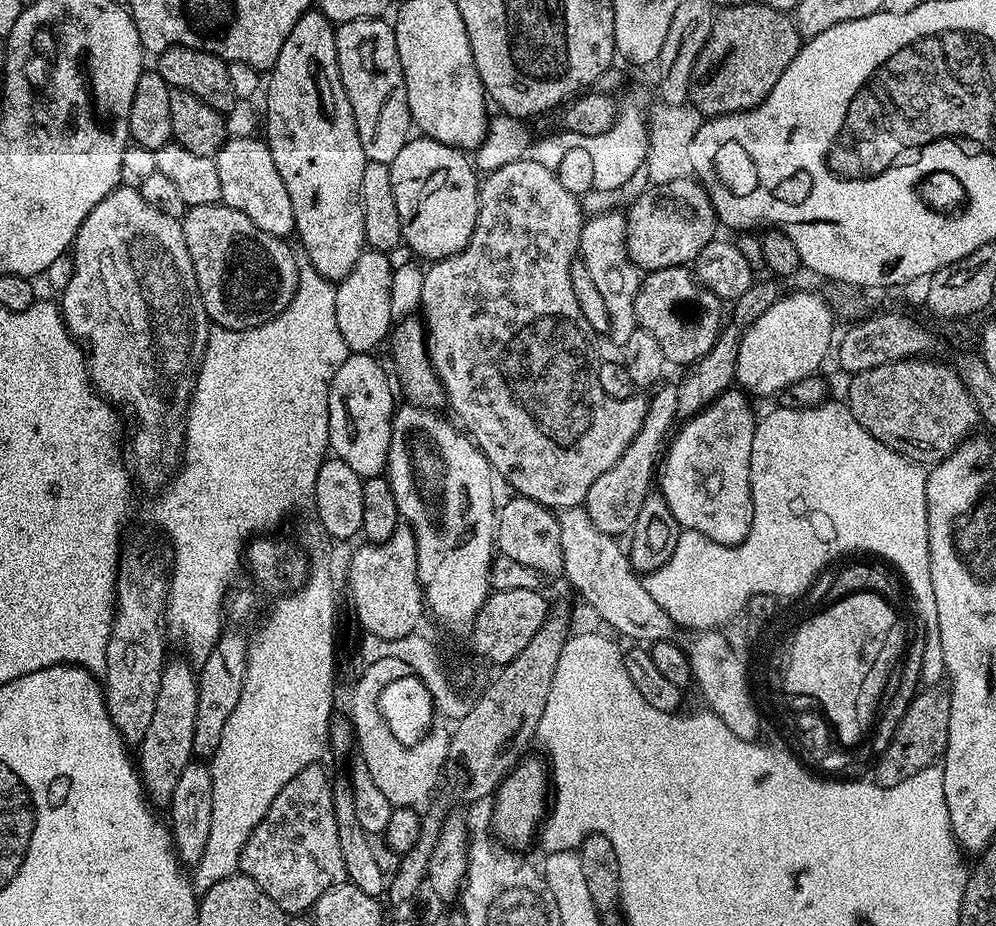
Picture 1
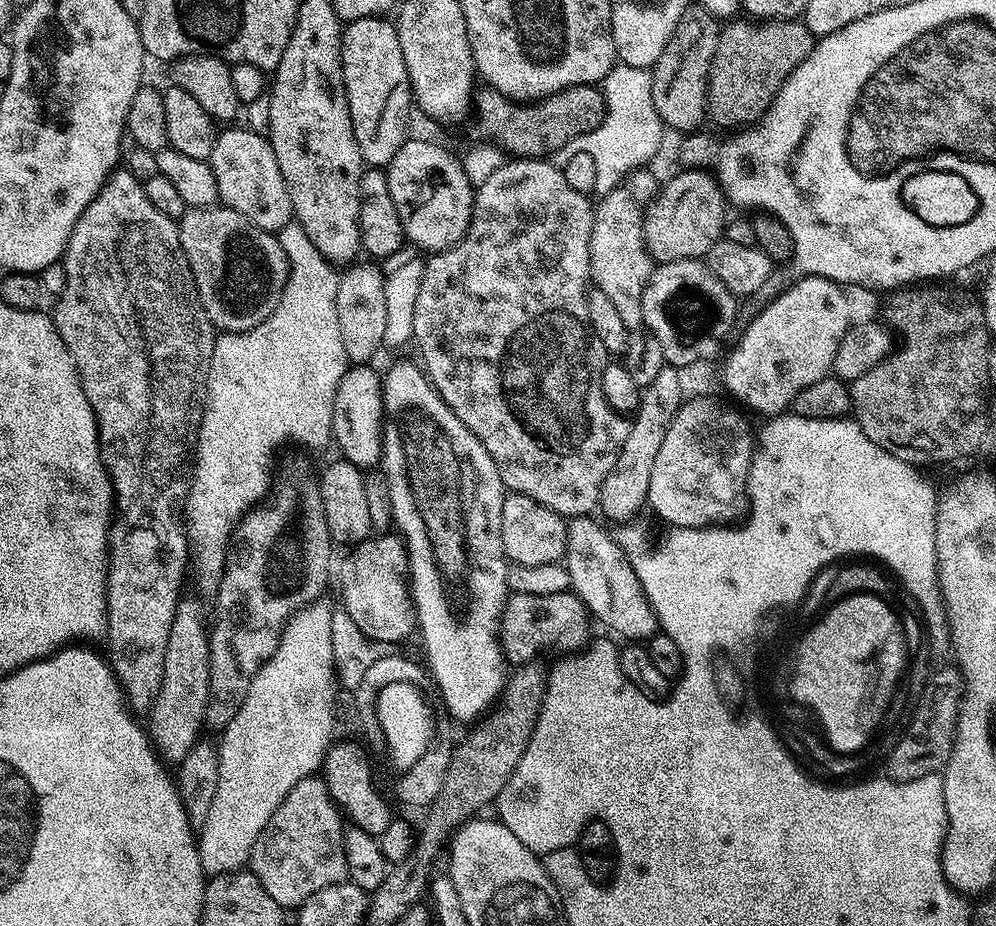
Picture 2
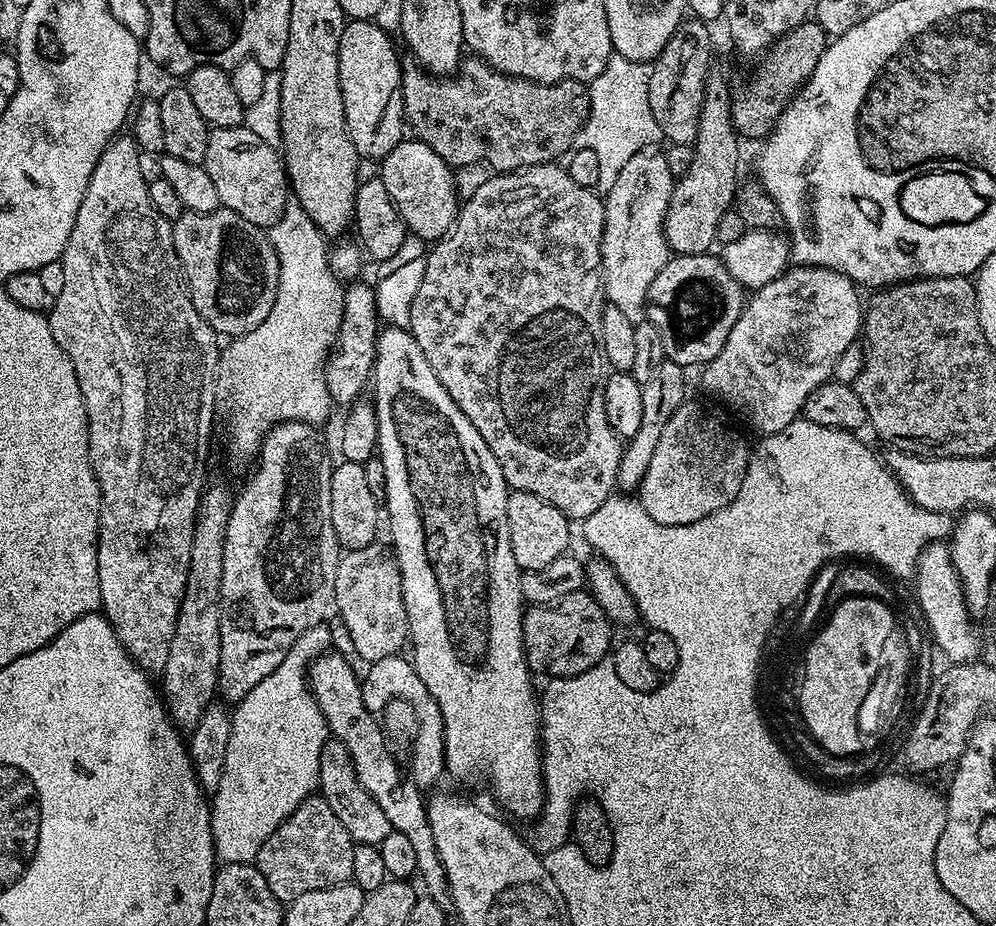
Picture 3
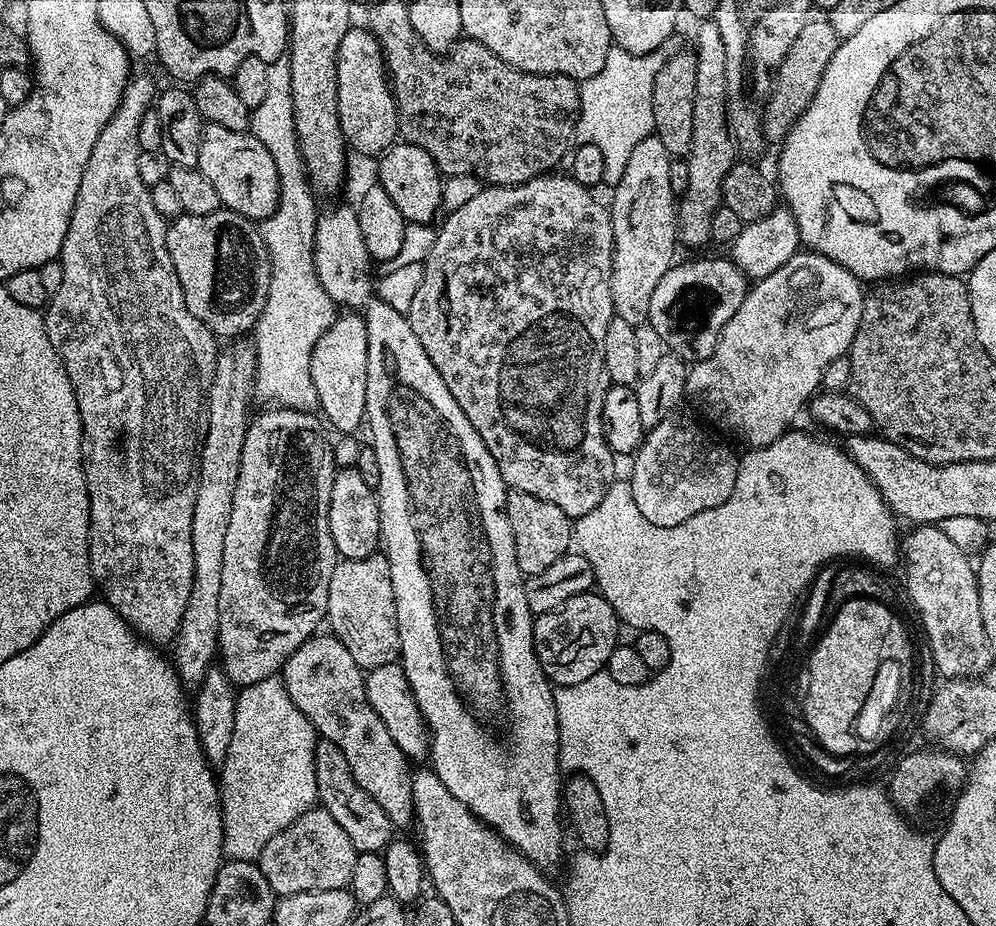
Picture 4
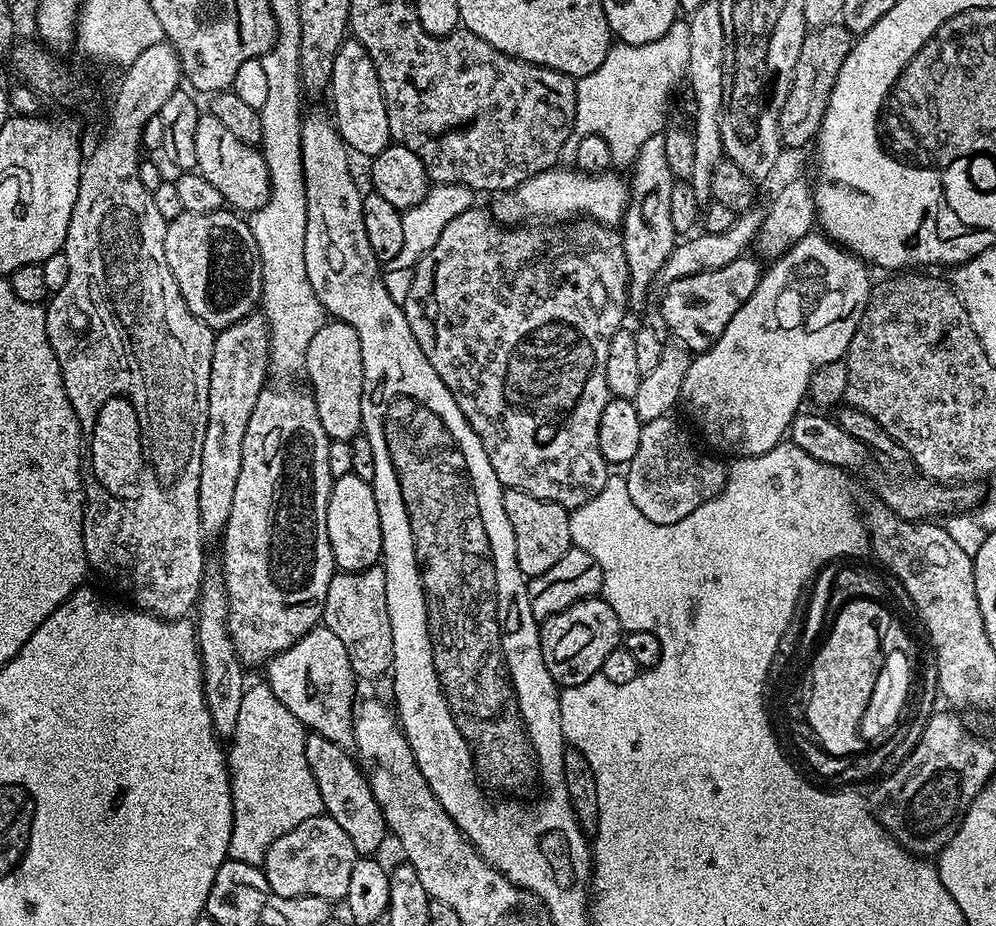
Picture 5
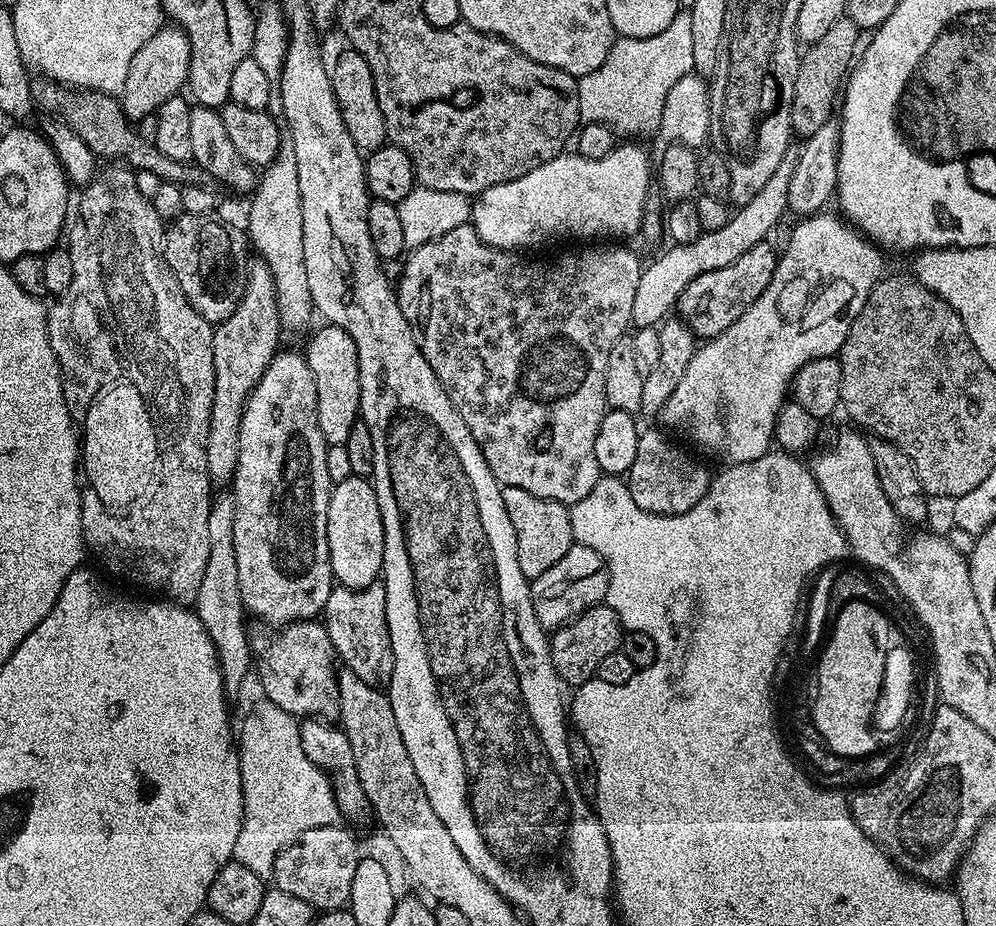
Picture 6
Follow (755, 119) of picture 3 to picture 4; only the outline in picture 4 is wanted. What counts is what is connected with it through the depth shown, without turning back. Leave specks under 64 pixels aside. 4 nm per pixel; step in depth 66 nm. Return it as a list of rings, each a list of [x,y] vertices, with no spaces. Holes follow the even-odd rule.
[[[826,18],[809,19],[798,38],[794,38],[794,46],[786,54],[786,58],[778,69],[778,90],[773,91],[767,101],[764,113],[764,135],[769,141],[783,142],[788,131],[796,125],[798,118],[810,106],[818,86],[822,82],[822,74],[826,74],[826,66],[830,66],[830,58],[834,58],[834,50],[838,50],[841,38],[834,34],[834,26]]]

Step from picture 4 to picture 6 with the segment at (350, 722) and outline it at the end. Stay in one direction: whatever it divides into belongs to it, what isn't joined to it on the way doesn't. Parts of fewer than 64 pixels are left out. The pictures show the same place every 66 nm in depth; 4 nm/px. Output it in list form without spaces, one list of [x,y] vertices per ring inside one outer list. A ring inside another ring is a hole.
[[[315,619],[283,625],[272,637],[253,635],[254,676],[260,679],[263,695],[282,710],[297,718],[332,718],[340,711],[338,694],[338,657],[323,623]]]

